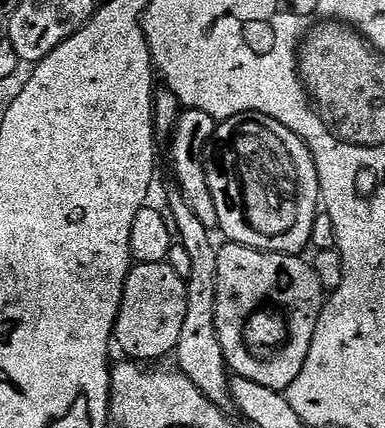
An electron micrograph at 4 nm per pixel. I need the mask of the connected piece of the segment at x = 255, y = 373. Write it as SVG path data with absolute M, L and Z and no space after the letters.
M223 243L218 250L218 277L216 278L216 330L220 338L220 346L224 350L224 358L226 359L226 367L231 373L240 378L248 378L257 385L266 386L267 388L285 393L288 386L292 386L292 382L296 382L296 378L300 374L300 370L304 370L304 358L308 358L308 350L312 346L312 334L316 334L316 322L322 313L324 303L324 289L320 278L314 272L313 263L302 261L303 257L298 254L288 252L265 252L259 248L249 248L243 244Z

